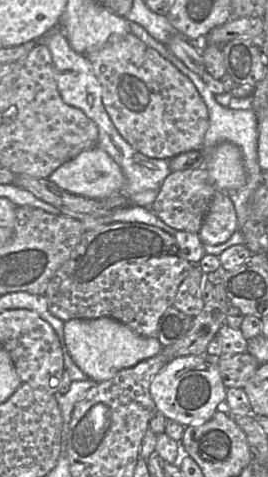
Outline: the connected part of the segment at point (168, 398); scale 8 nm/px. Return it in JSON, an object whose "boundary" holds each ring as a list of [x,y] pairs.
{"boundary":[[[207,353],[178,357],[168,362],[150,383],[150,395],[156,408],[166,419],[184,427],[200,425],[209,420],[217,406],[226,400],[226,387],[219,368],[219,356]]]}

